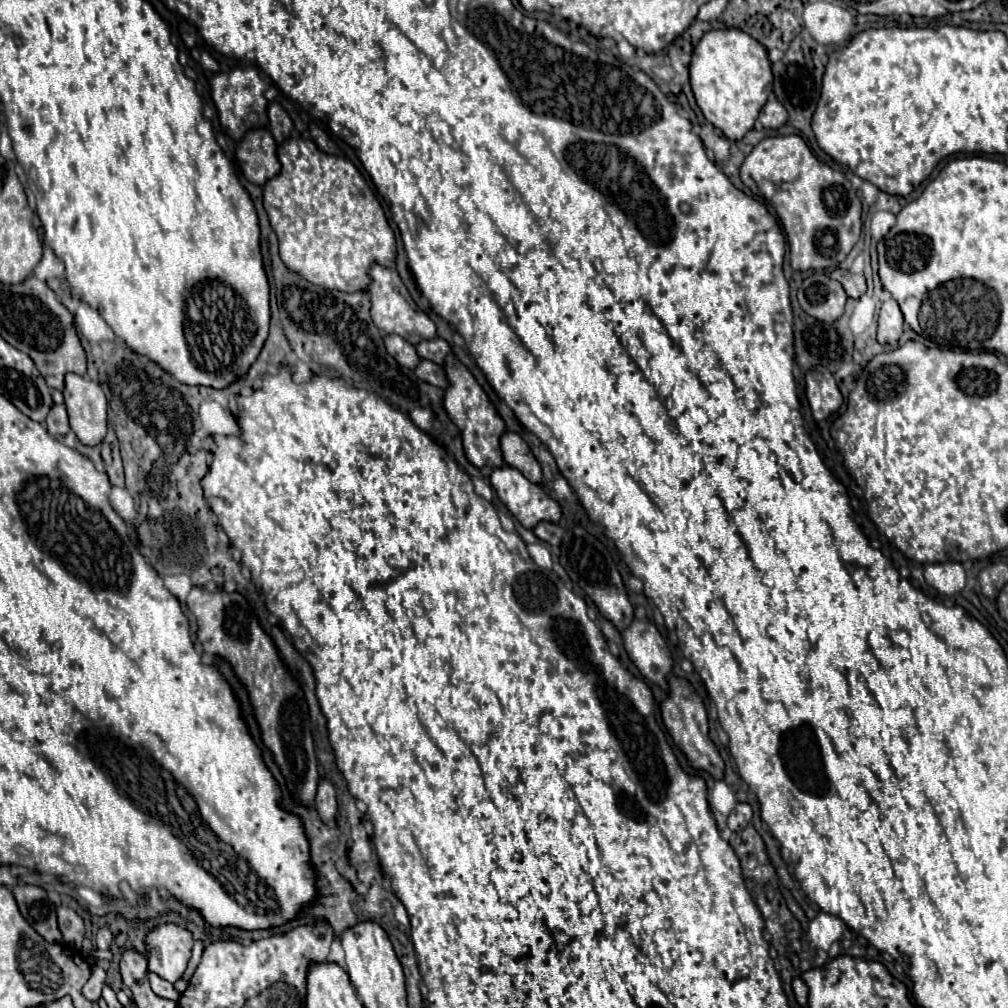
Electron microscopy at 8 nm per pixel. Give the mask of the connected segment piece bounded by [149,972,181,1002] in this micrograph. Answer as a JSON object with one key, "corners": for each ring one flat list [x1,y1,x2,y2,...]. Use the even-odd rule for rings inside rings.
{"corners":[[149,972,149,982,151,982,151,988,153,988,153,992,155,992,157,996,167,998,167,1000,173,1000,173,1002,177,1002,177,1000,179,1000,179,996,181,996,181,994,173,988,173,984,165,982,163,978,159,978,159,976,155,976,155,974,151,974,151,972]]}

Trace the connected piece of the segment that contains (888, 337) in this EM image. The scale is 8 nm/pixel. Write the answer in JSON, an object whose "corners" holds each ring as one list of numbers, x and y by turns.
{"corners":[[889,298,883,302,879,310,879,328,877,328,877,342,895,346,897,340,903,334,903,314,899,310,899,304]]}

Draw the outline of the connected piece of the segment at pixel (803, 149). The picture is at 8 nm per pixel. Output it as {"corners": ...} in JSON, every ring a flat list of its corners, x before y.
{"corners":[[801,136,763,138,741,166,741,180,751,192,775,208,781,220,795,270,835,268,847,258,861,234,861,202,849,180,821,164]]}

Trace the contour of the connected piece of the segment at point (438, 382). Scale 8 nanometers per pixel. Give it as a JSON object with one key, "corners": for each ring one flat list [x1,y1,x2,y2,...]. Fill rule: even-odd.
{"corners":[[421,360,413,372,415,372,415,376,417,376,419,380,425,380,425,382,437,386,437,388,445,388,445,386,447,386,443,368,441,368,439,364,431,362,431,360]]}

